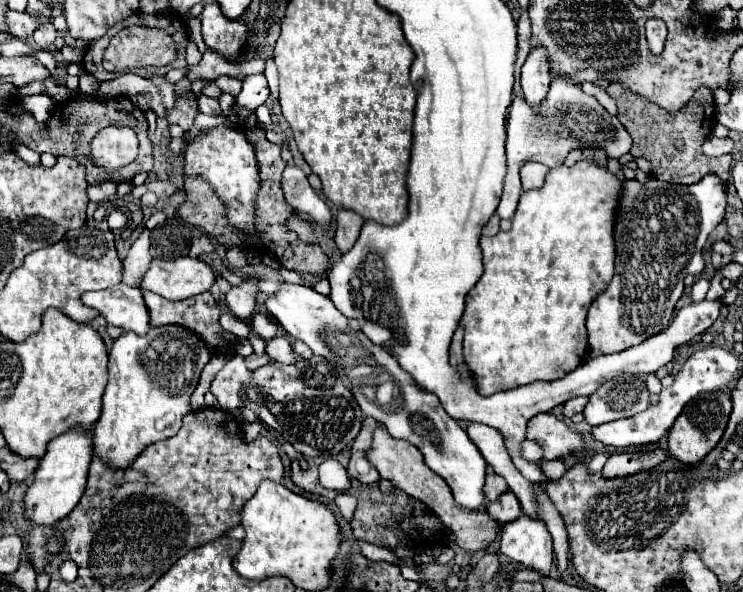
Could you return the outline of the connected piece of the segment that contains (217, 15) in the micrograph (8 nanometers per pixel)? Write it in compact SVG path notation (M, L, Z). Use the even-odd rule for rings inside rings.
M217 2L205 4L199 20L201 20L203 42L211 50L219 54L227 54L229 58L235 58L239 54L241 44L245 42L245 36L247 36L245 24L241 24L239 20L227 20L221 14L221 8Z

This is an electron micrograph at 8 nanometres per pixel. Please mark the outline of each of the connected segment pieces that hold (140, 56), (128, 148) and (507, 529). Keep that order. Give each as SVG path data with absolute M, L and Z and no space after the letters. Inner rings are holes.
M129 26L111 38L103 56L103 66L109 72L117 72L139 66L165 66L173 60L175 44L165 30Z
M107 126L91 140L89 160L97 168L117 172L137 158L137 134L131 126Z
M525 514L503 526L501 552L543 576L547 576L553 566L553 544L549 530L543 522L531 522Z

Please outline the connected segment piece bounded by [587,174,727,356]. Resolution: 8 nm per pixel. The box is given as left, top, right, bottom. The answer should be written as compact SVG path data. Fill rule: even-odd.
M713 174L689 186L667 184L655 178L649 178L645 184L641 184L637 178L633 180L621 178L621 198L615 212L615 228L613 228L615 254L617 254L615 276L607 284L605 292L591 302L587 314L591 356L595 356L595 352L627 350L629 346L641 344L645 338L667 328L675 304L683 294L685 276L687 274L697 276L705 266L701 250L711 230L723 220L725 206L727 206L727 196L723 190L723 182Z

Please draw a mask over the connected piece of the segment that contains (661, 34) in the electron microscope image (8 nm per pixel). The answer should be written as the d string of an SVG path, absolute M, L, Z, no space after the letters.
M649 20L645 24L645 34L647 34L651 54L659 56L663 52L663 44L665 44L665 36L667 36L665 22L663 20Z

